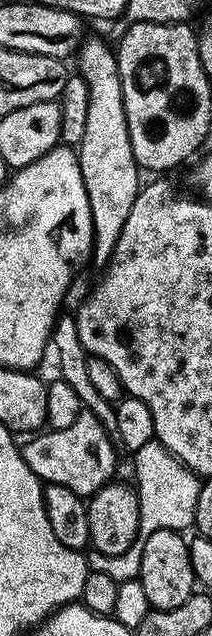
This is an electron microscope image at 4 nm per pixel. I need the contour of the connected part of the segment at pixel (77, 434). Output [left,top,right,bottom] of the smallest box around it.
[21,409,117,500]

